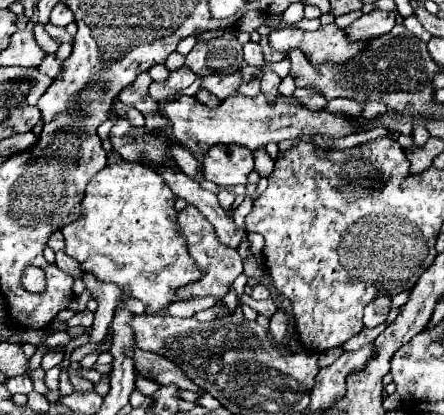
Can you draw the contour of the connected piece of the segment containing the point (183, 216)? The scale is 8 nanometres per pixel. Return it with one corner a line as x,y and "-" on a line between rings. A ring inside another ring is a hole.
188,205
186,209
182,209
178,213
178,225
182,235
186,235
188,239
188,251
194,257
194,261
198,263
198,267
204,271
204,277
188,287
178,289
178,297
180,299
194,299
194,297
206,297
206,295
214,295
218,299
218,303
222,303
222,297
226,295
228,287
234,283
234,279
242,273
242,257
238,255
236,249
226,247
224,243
218,241
214,227
204,219
204,215
194,207

